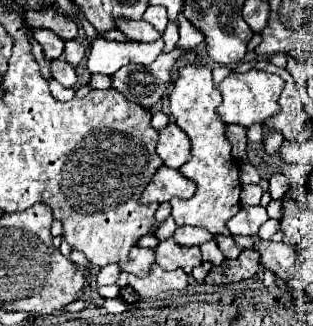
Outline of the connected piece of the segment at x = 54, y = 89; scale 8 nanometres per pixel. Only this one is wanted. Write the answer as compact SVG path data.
M49 80L49 84L51 84L51 94L53 94L57 100L67 102L67 100L73 100L73 98L75 98L75 90L73 90L73 88L61 86L57 80Z

